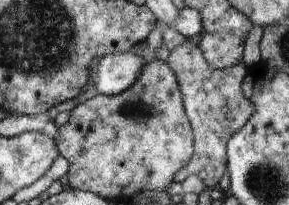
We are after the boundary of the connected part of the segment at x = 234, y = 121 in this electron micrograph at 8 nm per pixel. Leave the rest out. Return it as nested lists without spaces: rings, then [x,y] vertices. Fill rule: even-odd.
[[[187,39],[179,48],[170,50],[167,62],[171,65],[182,94],[183,106],[191,123],[194,151],[189,164],[175,174],[173,181],[183,182],[191,175],[197,175],[205,186],[218,188],[219,180],[227,170],[226,146],[228,140],[239,132],[253,116],[255,106],[243,94],[243,79],[247,76],[247,67],[243,62],[226,69],[209,66],[196,40]]]

